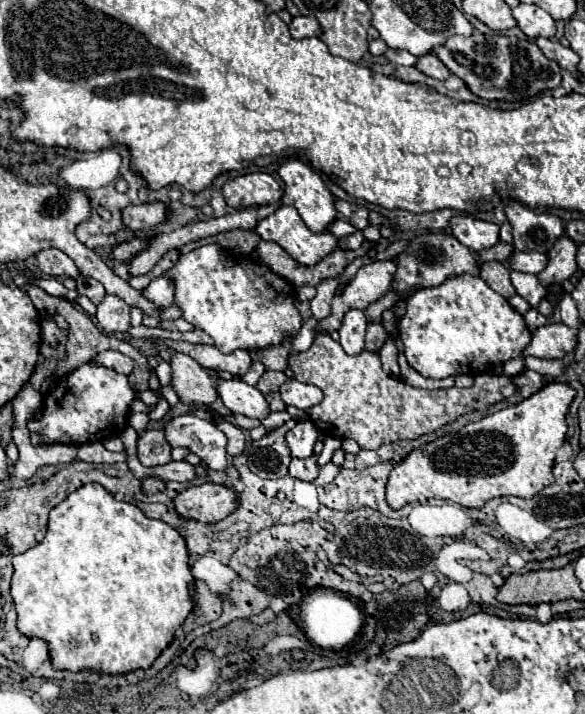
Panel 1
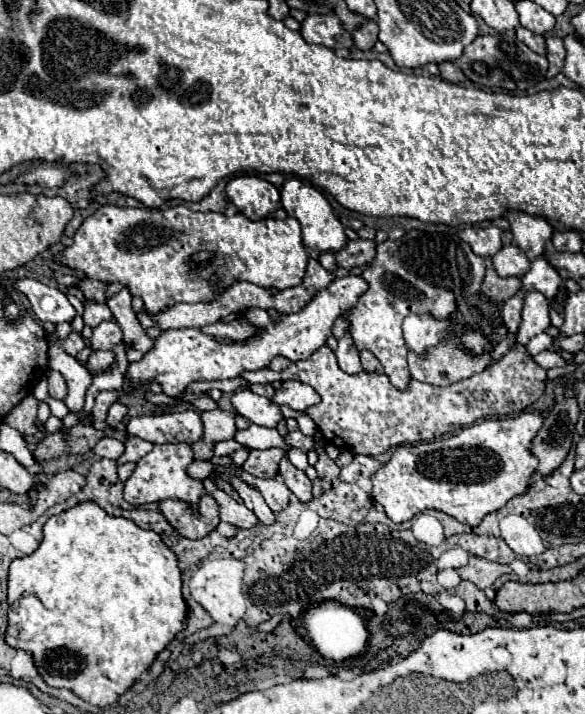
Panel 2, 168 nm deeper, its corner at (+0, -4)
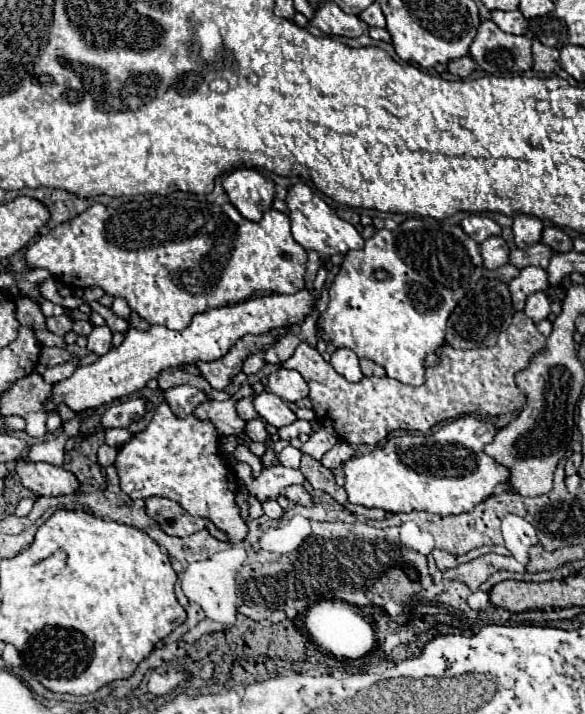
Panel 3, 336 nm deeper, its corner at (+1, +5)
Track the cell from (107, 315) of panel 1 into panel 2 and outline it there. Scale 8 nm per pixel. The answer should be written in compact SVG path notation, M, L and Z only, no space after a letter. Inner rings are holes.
M115 319L111 321L103 321L99 327L93 329L93 335L91 335L91 347L95 351L109 351L113 349L117 343L121 343L121 331L119 331L119 325L115 323Z

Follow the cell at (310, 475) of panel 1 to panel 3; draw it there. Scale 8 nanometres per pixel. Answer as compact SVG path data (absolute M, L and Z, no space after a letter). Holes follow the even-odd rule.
M292 484L292 486L288 486L288 488L284 490L284 494L286 494L286 498L290 498L290 500L296 502L296 504L302 504L302 506L310 506L310 504L312 504L312 498L310 498L308 490L306 490L302 484Z

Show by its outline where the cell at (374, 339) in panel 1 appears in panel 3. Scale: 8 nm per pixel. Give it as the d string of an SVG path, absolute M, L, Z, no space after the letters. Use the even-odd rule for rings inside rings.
M362 358L362 360L360 360L360 368L362 368L362 374L364 374L364 376L382 377L385 375L384 368L380 368L376 362L372 362L372 360L368 360L368 358Z

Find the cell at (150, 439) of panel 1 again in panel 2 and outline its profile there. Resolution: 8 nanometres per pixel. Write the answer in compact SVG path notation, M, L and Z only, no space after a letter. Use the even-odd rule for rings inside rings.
M129 435L129 439L125 441L125 453L117 459L117 465L123 465L123 463L137 463L143 455L147 455L147 451L151 451L153 443L149 441L143 441L143 439L135 439L133 435Z

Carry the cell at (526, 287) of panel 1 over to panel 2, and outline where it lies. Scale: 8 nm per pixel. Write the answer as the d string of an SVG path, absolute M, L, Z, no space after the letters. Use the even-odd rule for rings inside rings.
M537 291L527 293L517 343L527 345L535 335L547 331L549 325L551 325L551 321L549 321L549 303L547 303L547 299L543 295L539 295Z

